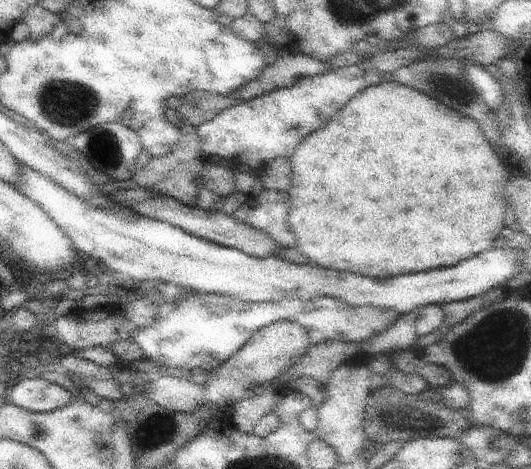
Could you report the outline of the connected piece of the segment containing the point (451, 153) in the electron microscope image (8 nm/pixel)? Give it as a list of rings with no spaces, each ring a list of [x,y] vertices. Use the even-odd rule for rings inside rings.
[[[381,81],[377,85],[368,85],[363,92],[354,96],[341,108],[323,128],[306,136],[290,159],[292,183],[288,193],[292,205],[288,214],[289,226],[298,240],[297,250],[316,265],[326,269],[384,279],[407,273],[415,274],[443,267],[454,267],[464,260],[492,249],[495,238],[505,227],[503,214],[508,204],[506,189],[508,174],[479,123],[462,112],[449,108],[434,97],[429,97],[397,81]]]

